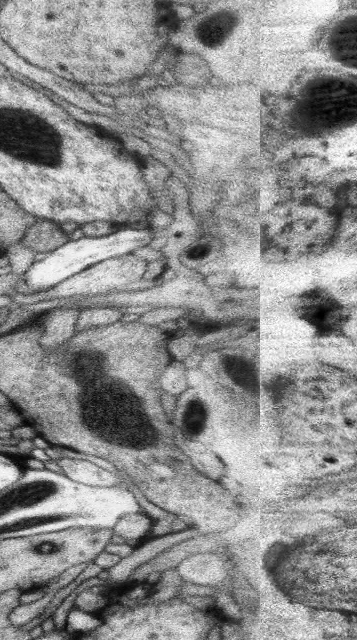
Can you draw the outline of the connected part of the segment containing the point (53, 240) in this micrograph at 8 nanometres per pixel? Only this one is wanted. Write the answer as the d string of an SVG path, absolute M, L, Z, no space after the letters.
M43 219L32 225L21 241L36 252L48 252L60 248L70 240L71 235L65 233L59 223Z

